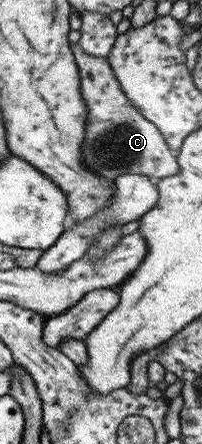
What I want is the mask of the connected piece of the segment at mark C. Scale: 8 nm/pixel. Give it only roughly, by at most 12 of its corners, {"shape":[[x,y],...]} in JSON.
{"shape":[[69,44],[87,107],[81,161],[107,182],[177,173],[108,60]]}

